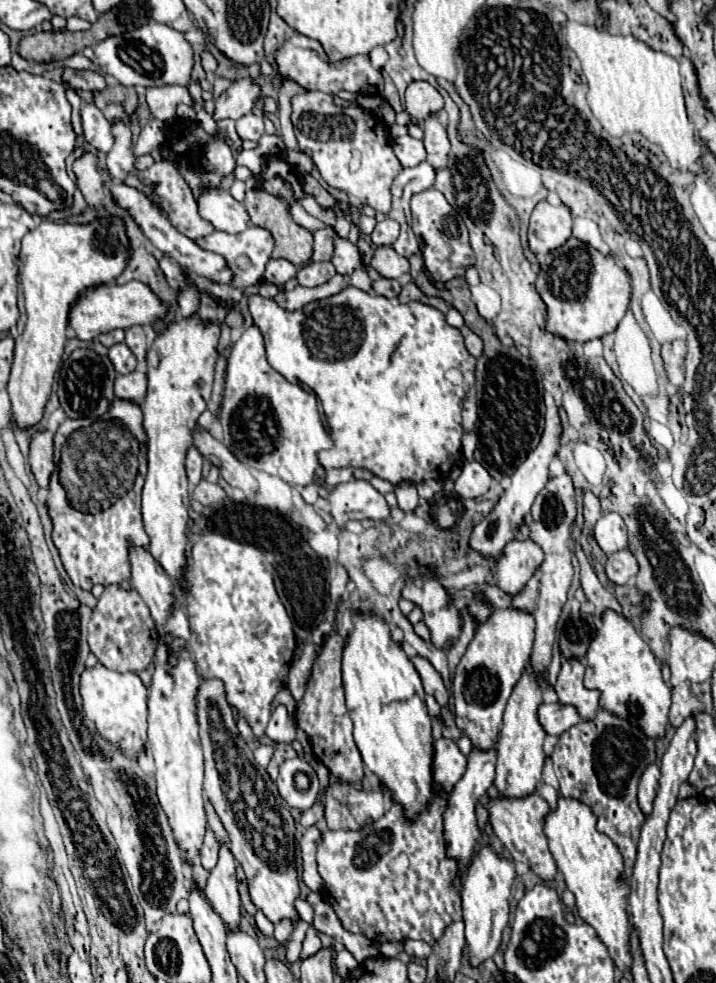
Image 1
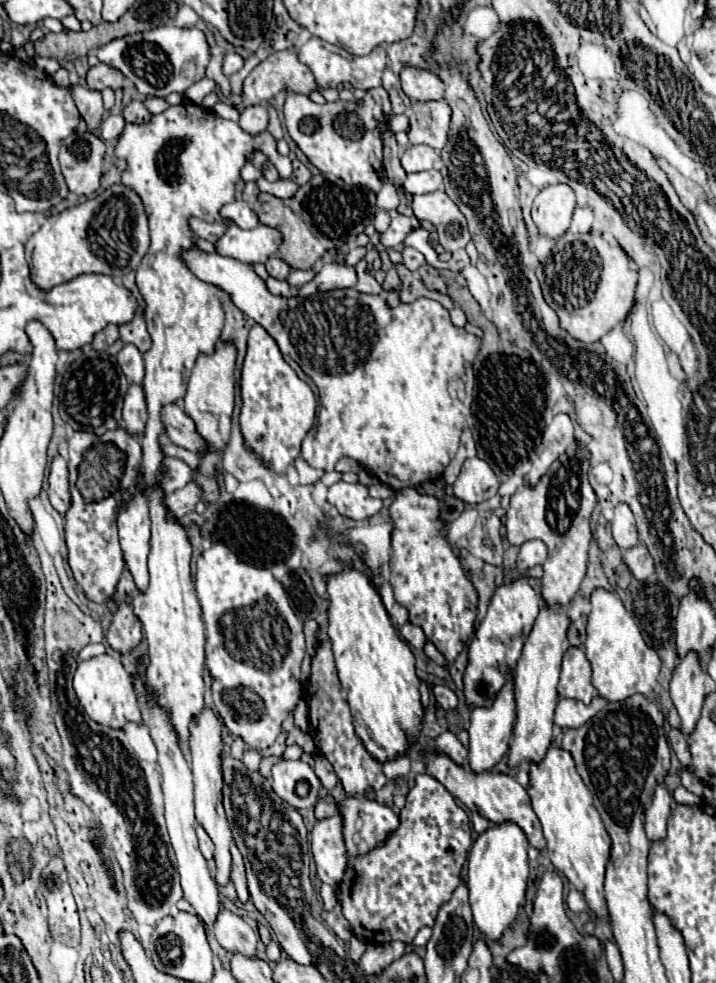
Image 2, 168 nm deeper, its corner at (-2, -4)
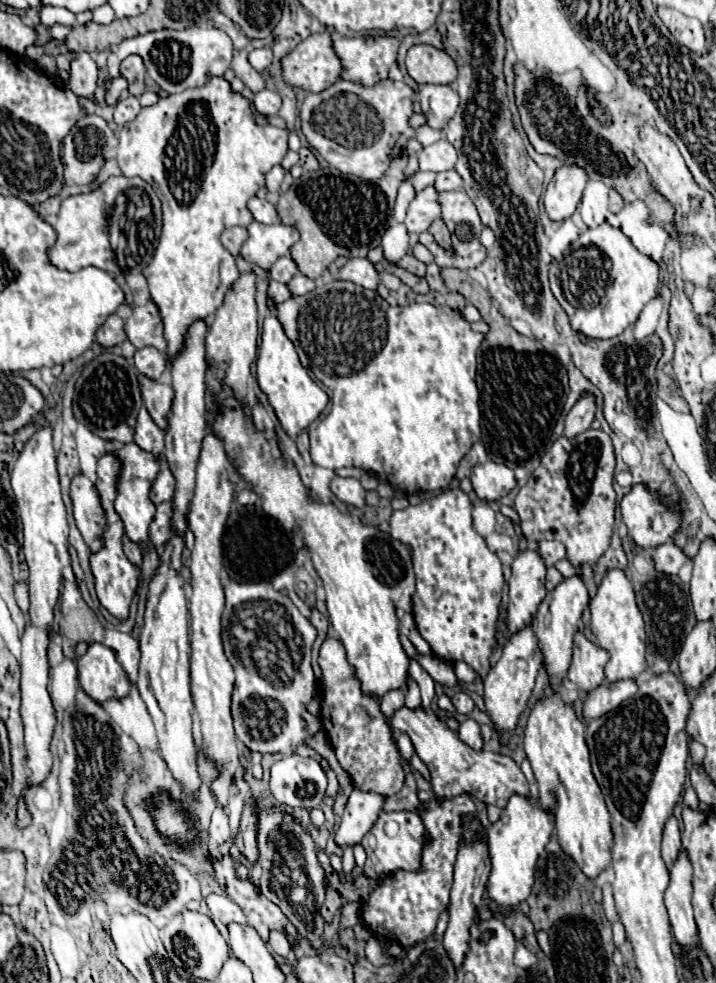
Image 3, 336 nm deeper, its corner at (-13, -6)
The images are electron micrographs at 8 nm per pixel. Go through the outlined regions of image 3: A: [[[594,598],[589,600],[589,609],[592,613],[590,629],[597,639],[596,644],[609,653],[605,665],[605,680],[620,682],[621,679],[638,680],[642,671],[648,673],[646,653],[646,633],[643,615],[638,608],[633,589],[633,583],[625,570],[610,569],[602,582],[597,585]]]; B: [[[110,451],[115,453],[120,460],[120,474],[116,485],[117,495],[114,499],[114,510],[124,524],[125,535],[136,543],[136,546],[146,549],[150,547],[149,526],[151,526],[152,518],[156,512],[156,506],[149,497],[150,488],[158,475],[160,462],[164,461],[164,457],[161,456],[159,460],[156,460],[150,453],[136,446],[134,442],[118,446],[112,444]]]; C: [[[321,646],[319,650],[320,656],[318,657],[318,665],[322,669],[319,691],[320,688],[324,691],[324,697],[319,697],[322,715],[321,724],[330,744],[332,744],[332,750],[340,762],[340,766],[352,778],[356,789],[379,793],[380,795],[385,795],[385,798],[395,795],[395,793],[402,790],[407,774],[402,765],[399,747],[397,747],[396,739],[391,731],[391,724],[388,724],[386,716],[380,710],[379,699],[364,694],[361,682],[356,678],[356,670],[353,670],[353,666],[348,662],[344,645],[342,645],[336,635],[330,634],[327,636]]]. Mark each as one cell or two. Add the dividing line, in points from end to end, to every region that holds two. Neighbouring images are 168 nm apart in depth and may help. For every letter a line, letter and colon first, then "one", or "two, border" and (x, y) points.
A: one
B: one
C: one

